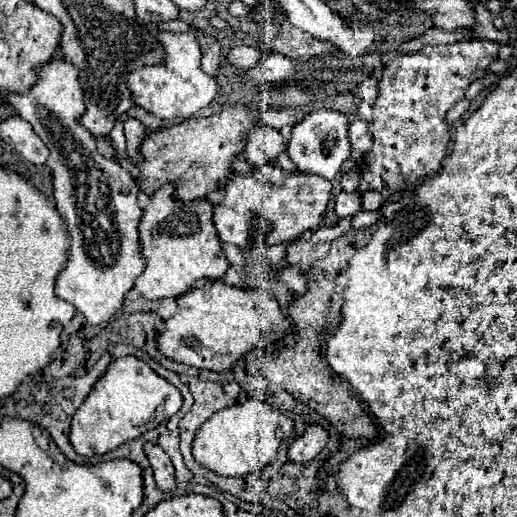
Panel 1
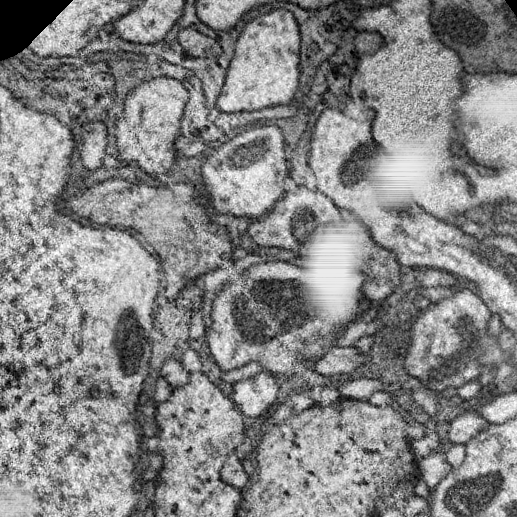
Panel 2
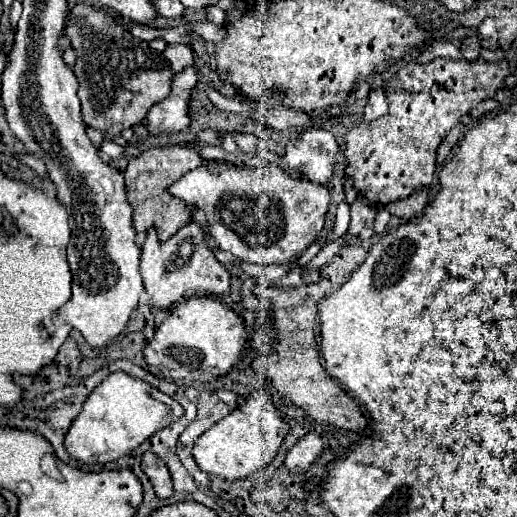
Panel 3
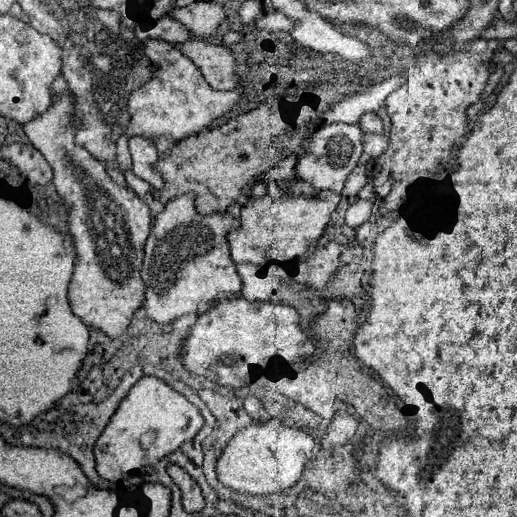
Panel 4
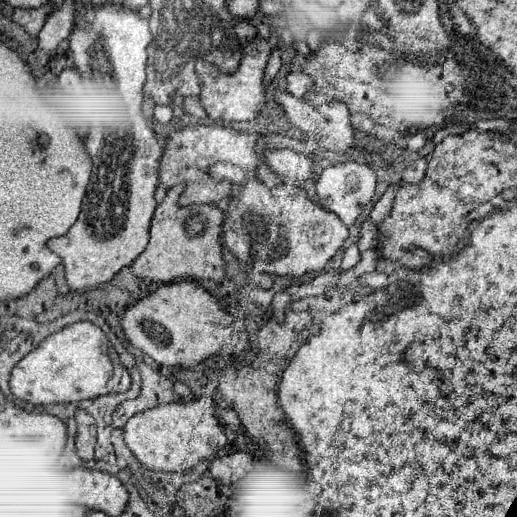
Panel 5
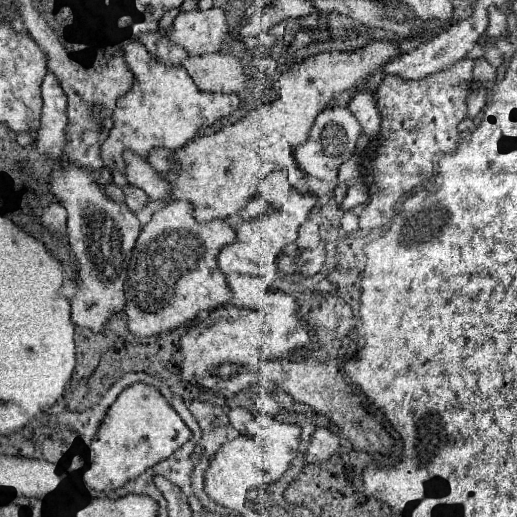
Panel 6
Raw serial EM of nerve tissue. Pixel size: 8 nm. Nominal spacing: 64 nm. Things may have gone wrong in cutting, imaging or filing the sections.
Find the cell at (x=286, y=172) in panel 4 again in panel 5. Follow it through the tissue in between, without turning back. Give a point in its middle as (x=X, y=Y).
(x=287, y=163)

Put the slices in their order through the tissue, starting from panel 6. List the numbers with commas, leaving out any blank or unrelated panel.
6, 4, 1, 5, 3, 2

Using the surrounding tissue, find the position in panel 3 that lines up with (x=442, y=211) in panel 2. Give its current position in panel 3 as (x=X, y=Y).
(x=55, y=193)

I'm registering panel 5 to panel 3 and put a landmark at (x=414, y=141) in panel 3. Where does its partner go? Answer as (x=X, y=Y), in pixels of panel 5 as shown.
(x=448, y=198)

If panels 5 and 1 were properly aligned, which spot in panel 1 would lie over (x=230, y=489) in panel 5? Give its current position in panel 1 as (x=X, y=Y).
(x=310, y=463)

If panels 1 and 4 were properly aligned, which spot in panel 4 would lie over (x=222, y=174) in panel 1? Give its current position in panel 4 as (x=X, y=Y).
(x=231, y=190)

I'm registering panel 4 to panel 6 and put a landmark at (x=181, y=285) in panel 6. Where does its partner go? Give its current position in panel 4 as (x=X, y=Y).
(x=194, y=276)

